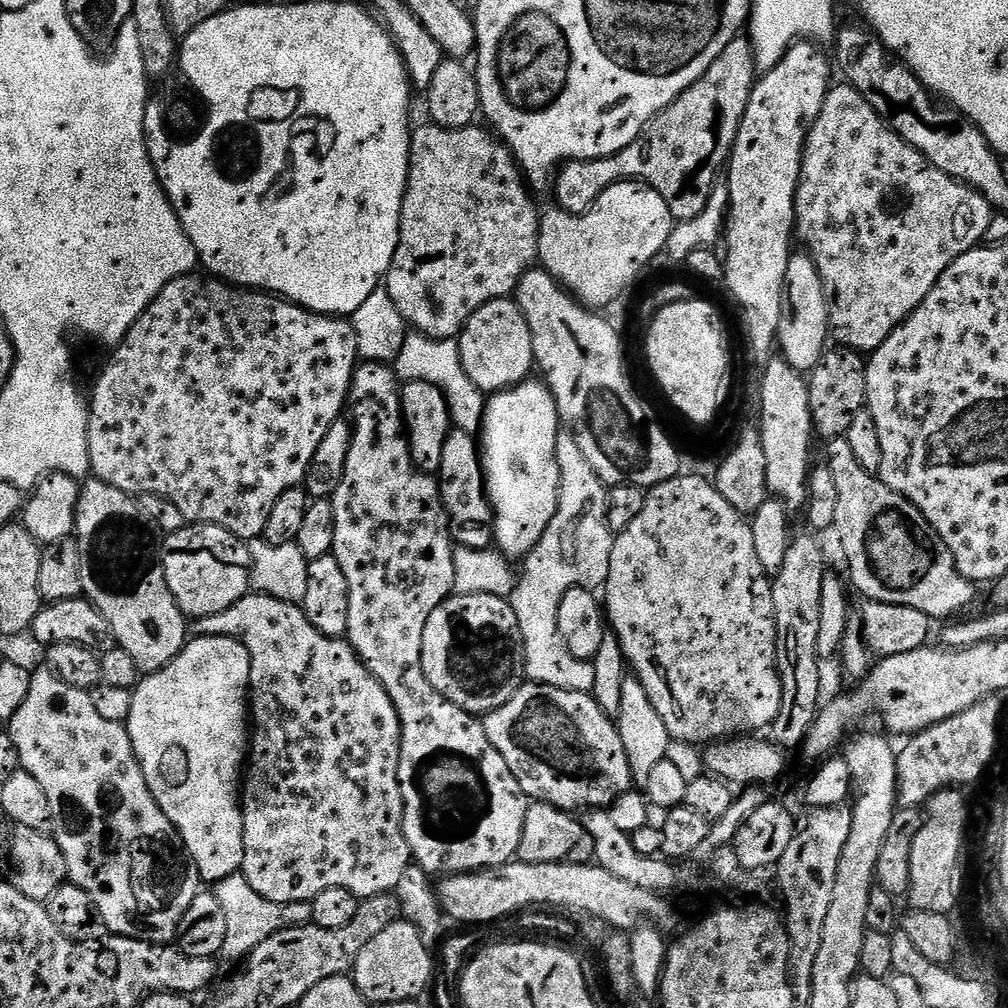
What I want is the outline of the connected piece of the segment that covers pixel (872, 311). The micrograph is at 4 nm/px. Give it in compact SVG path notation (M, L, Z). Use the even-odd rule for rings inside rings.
M847 82L837 83L828 89L828 97L806 138L804 147L804 157L802 158L802 170L800 171L800 181L796 191L796 226L794 236L797 241L805 244L807 255L811 256L818 268L818 274L824 283L824 293L828 299L828 330L831 339L837 345L845 348L852 348L861 354L871 354L876 351L886 338L902 321L919 306L934 290L938 278L954 263L962 254L966 254L970 249L977 247L983 241L986 234L986 226L990 226L994 210L978 194L966 184L950 178L950 174L942 174L925 156L918 154L910 145L896 133L885 120L877 114L874 106L858 94L858 90Z

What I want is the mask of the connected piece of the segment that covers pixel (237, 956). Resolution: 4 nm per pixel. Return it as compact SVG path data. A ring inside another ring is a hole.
M237 874L221 880L215 885L214 891L218 902L222 902L222 910L226 913L226 942L223 955L229 956L237 962L243 961L270 934L278 934L278 930L294 924L307 924L312 919L312 905L308 902L294 902L293 904L279 904L270 902L250 886L250 882L242 874Z

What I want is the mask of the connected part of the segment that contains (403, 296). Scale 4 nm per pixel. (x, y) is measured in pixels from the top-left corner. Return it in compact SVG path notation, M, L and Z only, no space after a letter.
M424 122L424 125L421 128L419 125L412 134L412 164L408 167L408 185L404 195L404 205L400 211L398 250L394 250L394 262L390 262L386 287L390 298L394 298L394 306L398 306L398 314L402 314L404 323L408 325L409 329L435 340L451 340L459 337L460 333L464 331L468 319L479 308L486 306L486 302L511 297L515 293L522 274L526 274L538 260L541 209L536 209L536 204L532 201L531 196L533 193L507 144L497 139L487 127L484 127L485 129L476 127L440 128L431 122Z

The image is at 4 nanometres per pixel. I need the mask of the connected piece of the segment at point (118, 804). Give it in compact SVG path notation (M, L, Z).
M43 667L32 672L32 685L26 696L26 702L22 702L22 706L14 713L12 719L7 721L6 731L18 750L21 769L34 774L34 778L38 778L38 782L42 782L42 790L46 790L46 798L52 807L54 835L66 858L68 880L74 886L82 886L82 890L86 890L86 894L90 894L90 898L94 898L94 902L98 902L98 910L102 913L102 919L106 921L111 935L148 940L152 944L166 944L175 941L180 931L182 918L186 914L186 910L190 910L190 902L194 902L194 898L202 890L202 881L196 863L186 850L184 839L178 834L174 822L170 822L170 818L166 818L166 814L162 814L162 806L158 806L158 802L146 782L146 774L142 774L142 766L136 757L127 727L118 722L106 722L106 718L102 718L102 714L98 714L98 709L94 707L91 691L75 688L62 682L60 675L53 672L51 667Z

